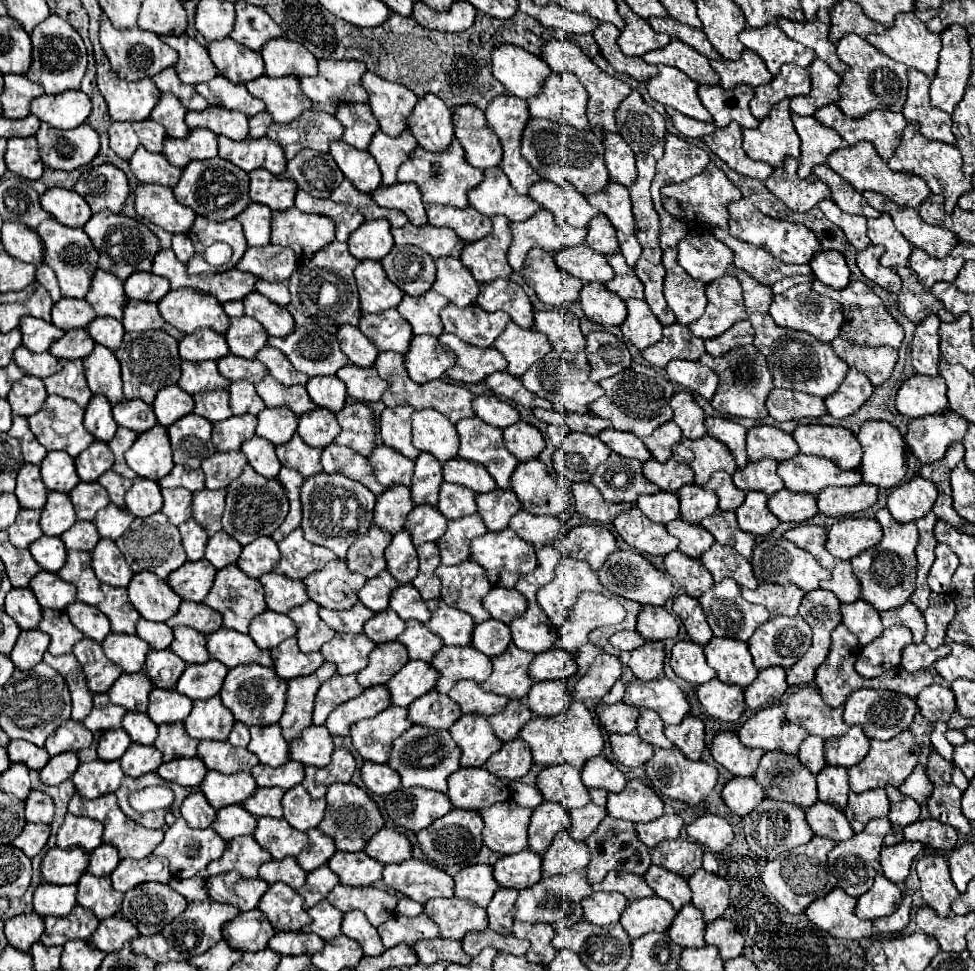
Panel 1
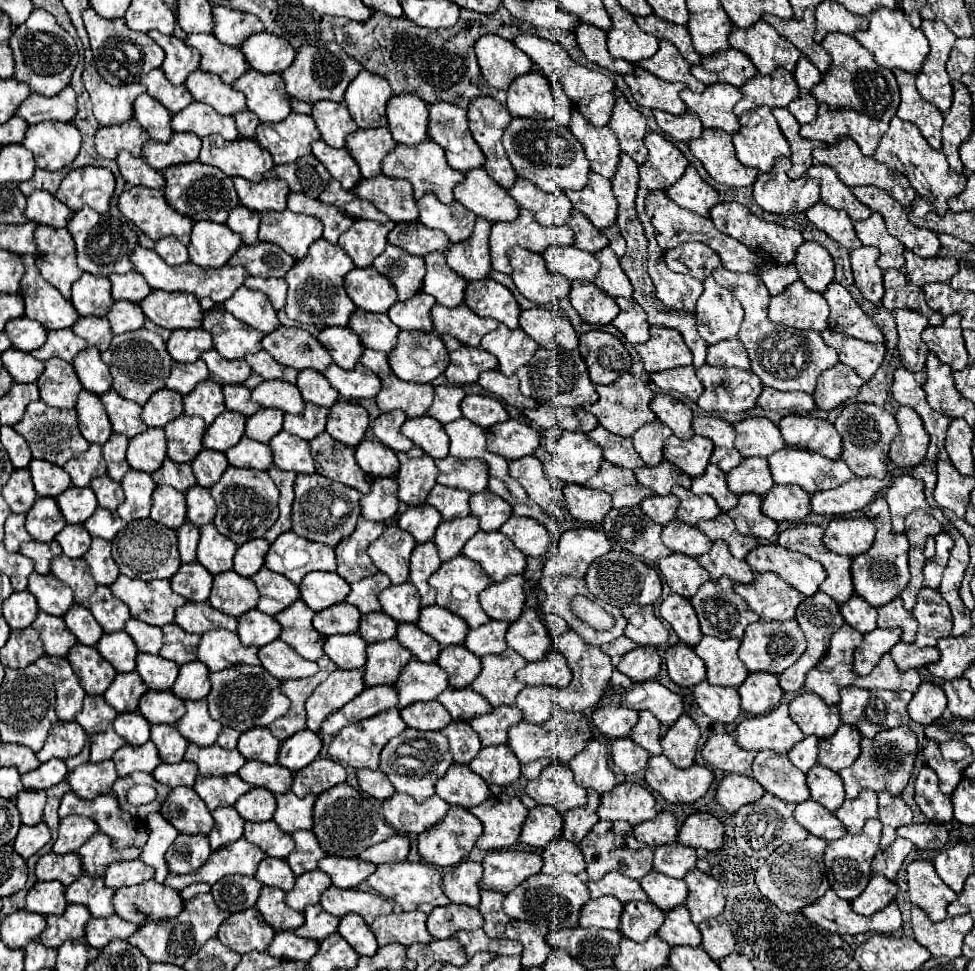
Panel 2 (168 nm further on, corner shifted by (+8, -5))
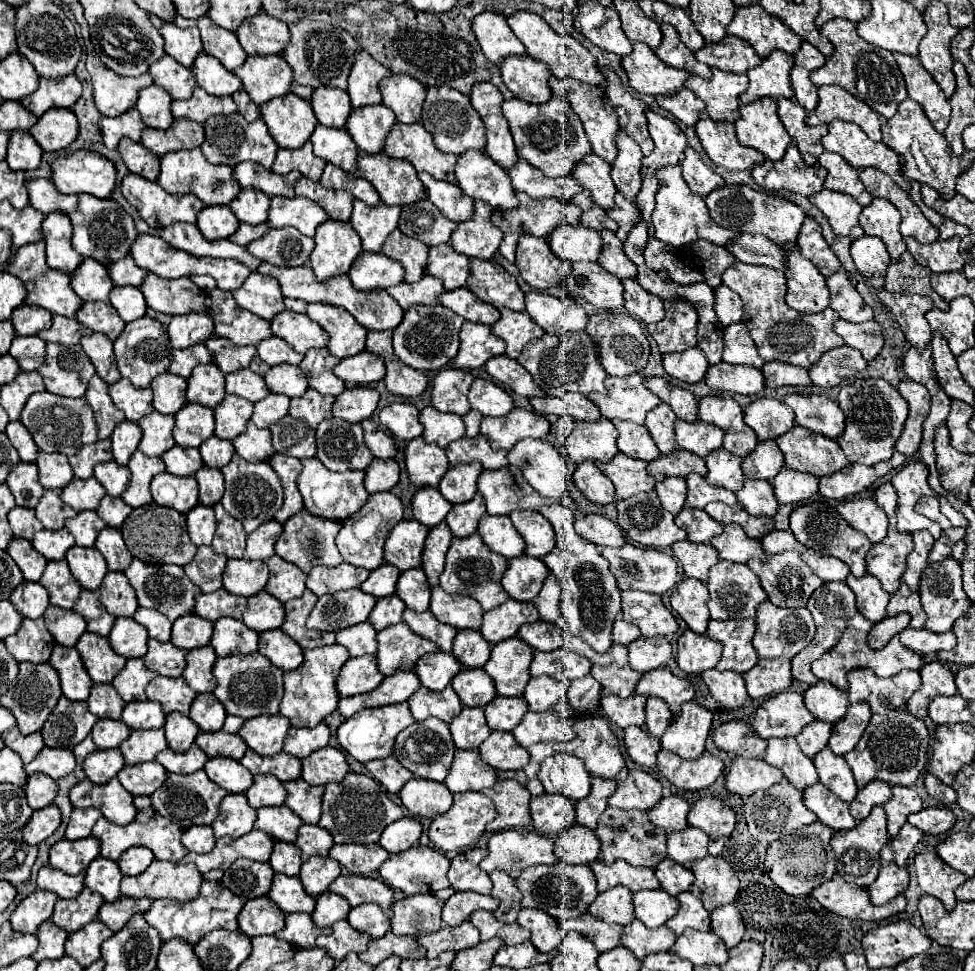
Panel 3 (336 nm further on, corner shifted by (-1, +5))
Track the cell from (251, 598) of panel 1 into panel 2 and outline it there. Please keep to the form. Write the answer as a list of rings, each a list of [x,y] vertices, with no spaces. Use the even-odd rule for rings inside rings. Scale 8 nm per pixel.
[[[228,570],[214,576],[214,586],[208,602],[220,612],[232,618],[240,618],[244,612],[256,608],[258,590],[250,578],[242,578],[234,570]]]

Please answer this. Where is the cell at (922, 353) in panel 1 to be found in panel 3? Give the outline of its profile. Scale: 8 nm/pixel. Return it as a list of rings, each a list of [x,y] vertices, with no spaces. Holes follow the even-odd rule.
[[[877,288],[875,296],[883,306],[891,310],[909,344],[913,344],[915,348],[925,348],[925,344],[929,344],[931,328],[925,320],[925,312],[933,308],[931,298],[919,294],[889,292],[885,288]]]

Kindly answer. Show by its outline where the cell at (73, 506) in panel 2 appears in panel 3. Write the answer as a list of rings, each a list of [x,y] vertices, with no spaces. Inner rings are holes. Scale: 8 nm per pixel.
[[[75,478],[69,486],[63,488],[61,500],[67,506],[71,506],[75,512],[83,512],[83,510],[97,510],[97,504],[105,494],[107,494],[105,488],[95,478],[87,480]]]

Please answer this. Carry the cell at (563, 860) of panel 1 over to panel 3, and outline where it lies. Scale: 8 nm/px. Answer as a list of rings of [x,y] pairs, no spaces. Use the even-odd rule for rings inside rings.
[[[581,824],[563,830],[553,844],[557,858],[567,864],[591,864],[599,858],[599,848],[597,834]]]

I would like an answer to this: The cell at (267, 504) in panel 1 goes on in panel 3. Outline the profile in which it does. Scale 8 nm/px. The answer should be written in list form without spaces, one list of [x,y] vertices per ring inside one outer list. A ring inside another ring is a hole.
[[[235,454],[233,460],[221,468],[221,472],[225,476],[225,496],[221,504],[233,518],[243,522],[247,534],[253,532],[259,524],[273,520],[275,512],[283,504],[283,488],[269,462],[247,462],[239,454]]]

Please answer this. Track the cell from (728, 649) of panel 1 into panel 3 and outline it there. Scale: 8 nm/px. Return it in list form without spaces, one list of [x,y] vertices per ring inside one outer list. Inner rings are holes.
[[[729,618],[729,620],[711,620],[707,636],[723,644],[723,656],[717,662],[717,670],[747,672],[751,670],[759,656],[751,646],[755,634],[755,618]]]

